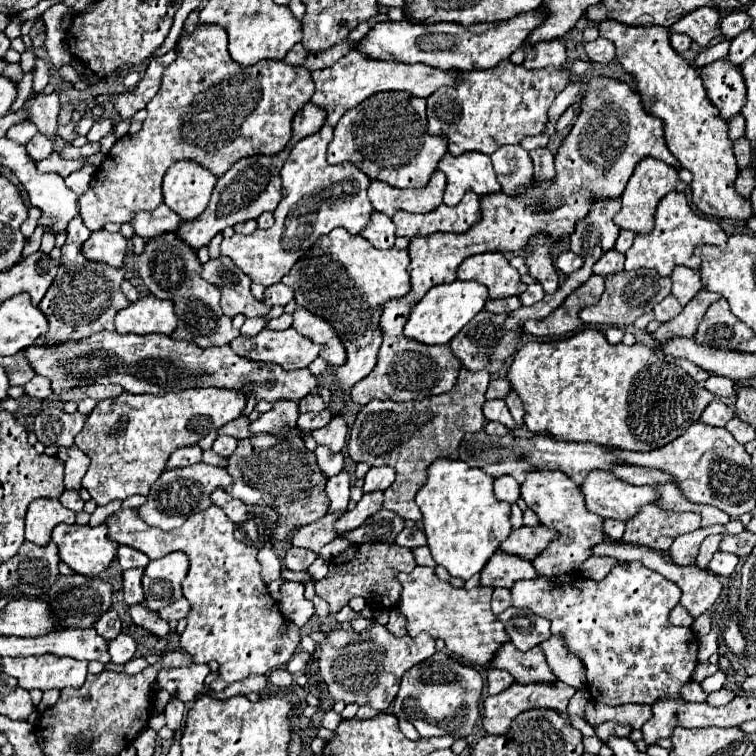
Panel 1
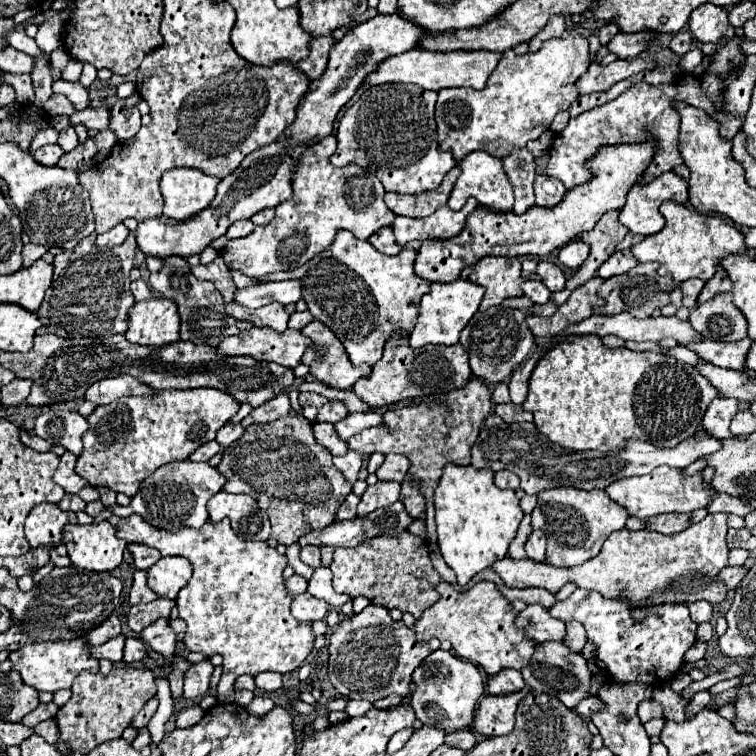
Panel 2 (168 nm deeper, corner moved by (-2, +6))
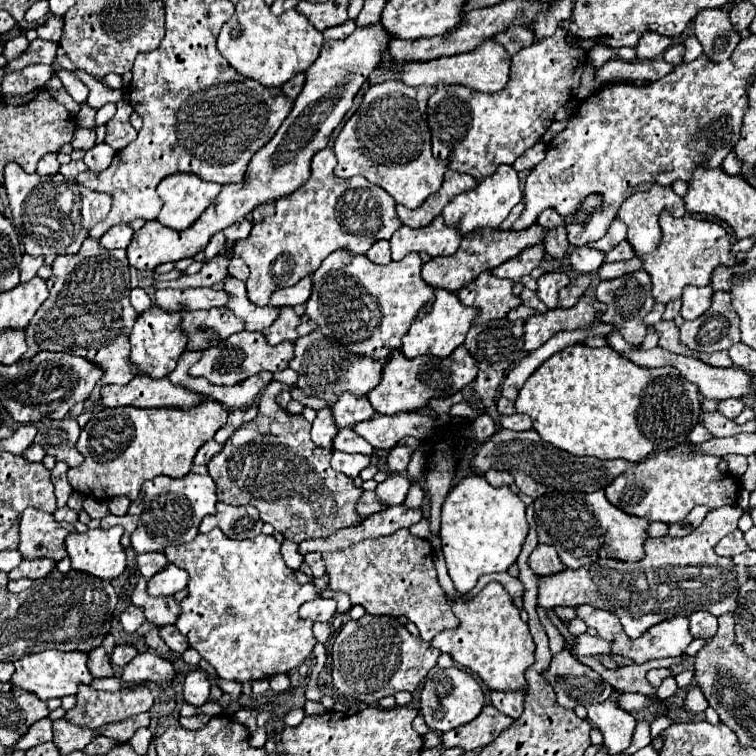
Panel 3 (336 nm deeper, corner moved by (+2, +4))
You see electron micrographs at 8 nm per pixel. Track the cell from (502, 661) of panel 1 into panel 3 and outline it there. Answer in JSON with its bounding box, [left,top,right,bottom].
[543,649,613,709]

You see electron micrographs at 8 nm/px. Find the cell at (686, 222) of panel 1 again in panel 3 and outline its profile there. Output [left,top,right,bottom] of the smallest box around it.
[641,209,735,303]

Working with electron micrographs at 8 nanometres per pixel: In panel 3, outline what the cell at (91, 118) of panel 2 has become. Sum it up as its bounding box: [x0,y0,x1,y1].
[95,105,115,127]

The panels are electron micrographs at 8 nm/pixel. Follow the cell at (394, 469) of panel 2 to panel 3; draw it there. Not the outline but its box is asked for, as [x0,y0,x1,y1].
[387,447,411,473]

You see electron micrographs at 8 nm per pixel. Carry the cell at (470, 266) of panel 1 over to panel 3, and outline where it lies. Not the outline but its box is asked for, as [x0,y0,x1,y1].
[459,271,521,323]

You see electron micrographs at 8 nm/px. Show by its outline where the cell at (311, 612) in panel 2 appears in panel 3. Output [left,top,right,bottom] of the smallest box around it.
[299,597,337,621]

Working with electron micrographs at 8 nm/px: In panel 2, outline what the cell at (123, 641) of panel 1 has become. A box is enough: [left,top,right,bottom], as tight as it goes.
[125,637,147,663]

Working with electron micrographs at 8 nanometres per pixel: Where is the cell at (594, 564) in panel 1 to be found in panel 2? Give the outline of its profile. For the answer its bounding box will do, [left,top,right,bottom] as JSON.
[493,513,729,621]

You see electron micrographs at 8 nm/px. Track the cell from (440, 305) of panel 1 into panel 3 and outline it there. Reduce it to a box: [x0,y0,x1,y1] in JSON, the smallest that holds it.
[401,289,477,359]

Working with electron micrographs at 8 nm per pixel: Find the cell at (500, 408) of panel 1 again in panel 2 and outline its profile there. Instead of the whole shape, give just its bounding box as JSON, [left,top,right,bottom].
[495,403,533,423]

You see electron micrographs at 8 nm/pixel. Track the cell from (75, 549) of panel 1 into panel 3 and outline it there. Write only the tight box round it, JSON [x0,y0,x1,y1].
[65,527,127,579]

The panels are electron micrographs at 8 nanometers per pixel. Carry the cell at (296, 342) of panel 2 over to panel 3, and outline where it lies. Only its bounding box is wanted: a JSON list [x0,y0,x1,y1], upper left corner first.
[191,331,293,385]

